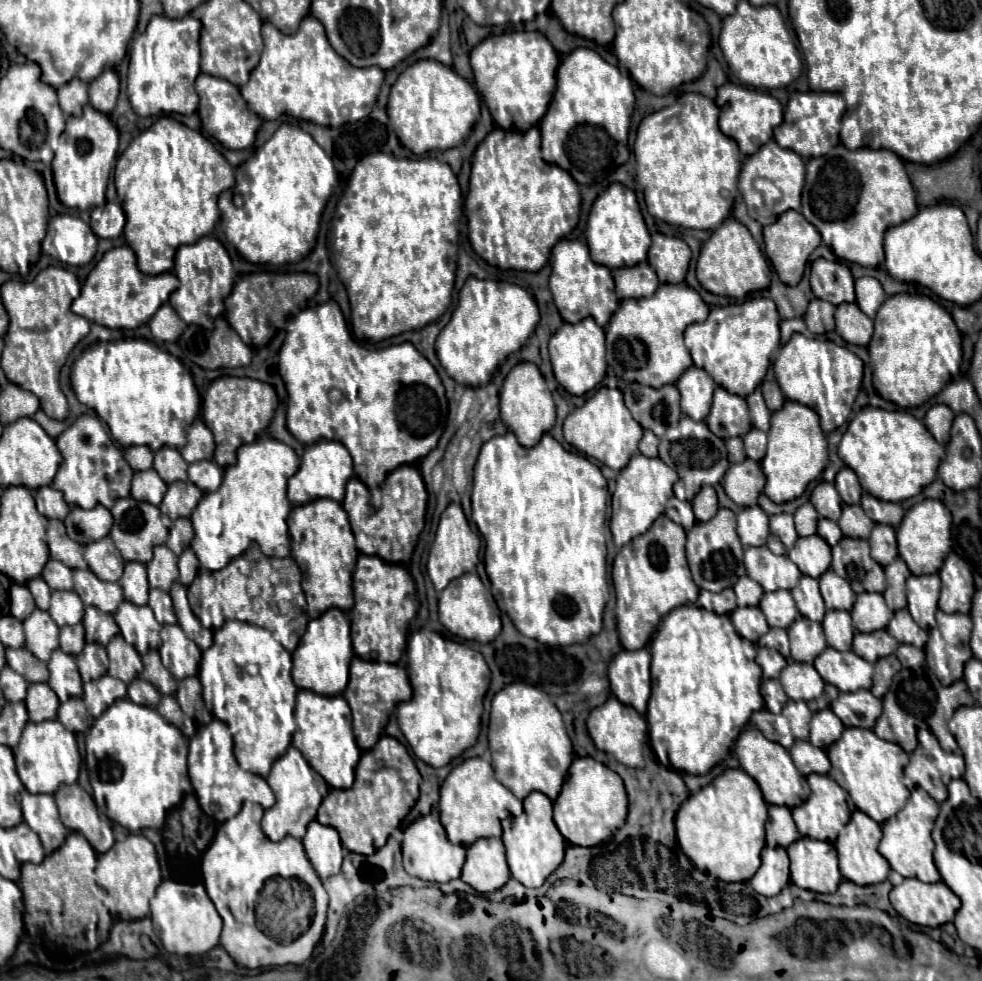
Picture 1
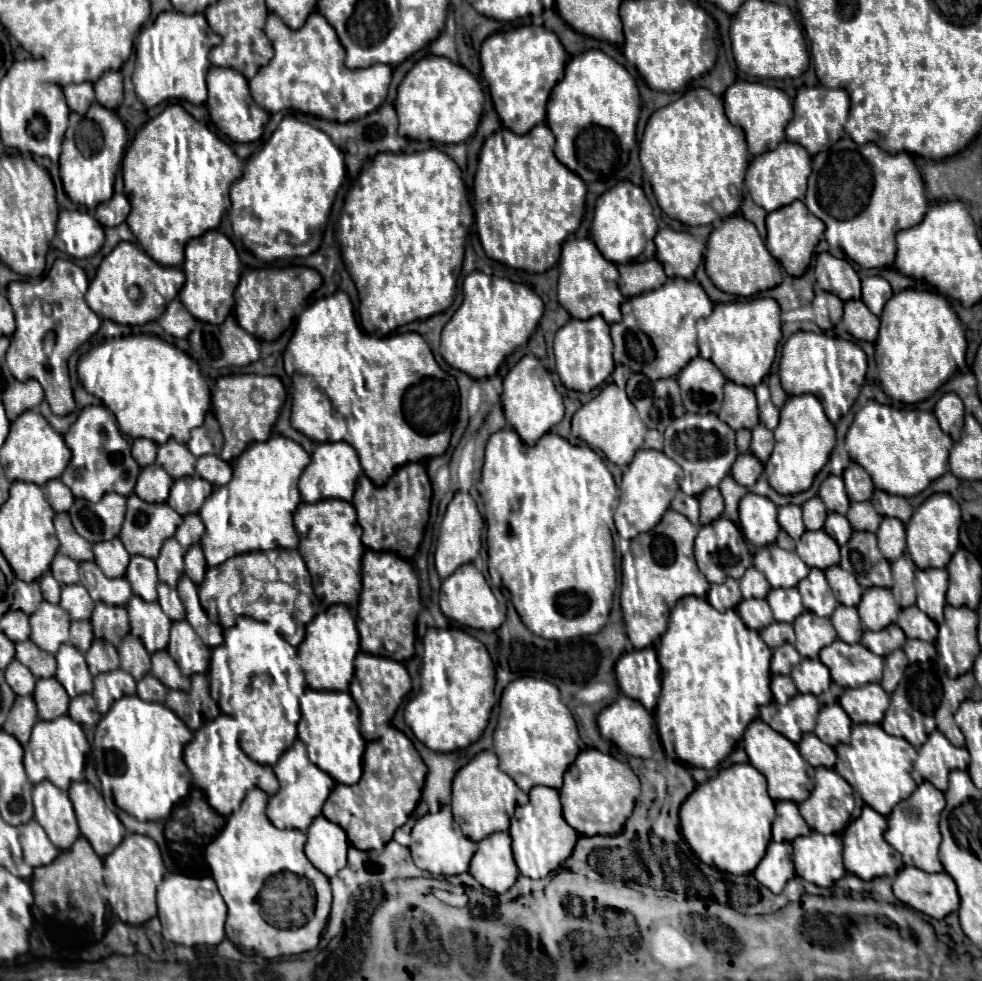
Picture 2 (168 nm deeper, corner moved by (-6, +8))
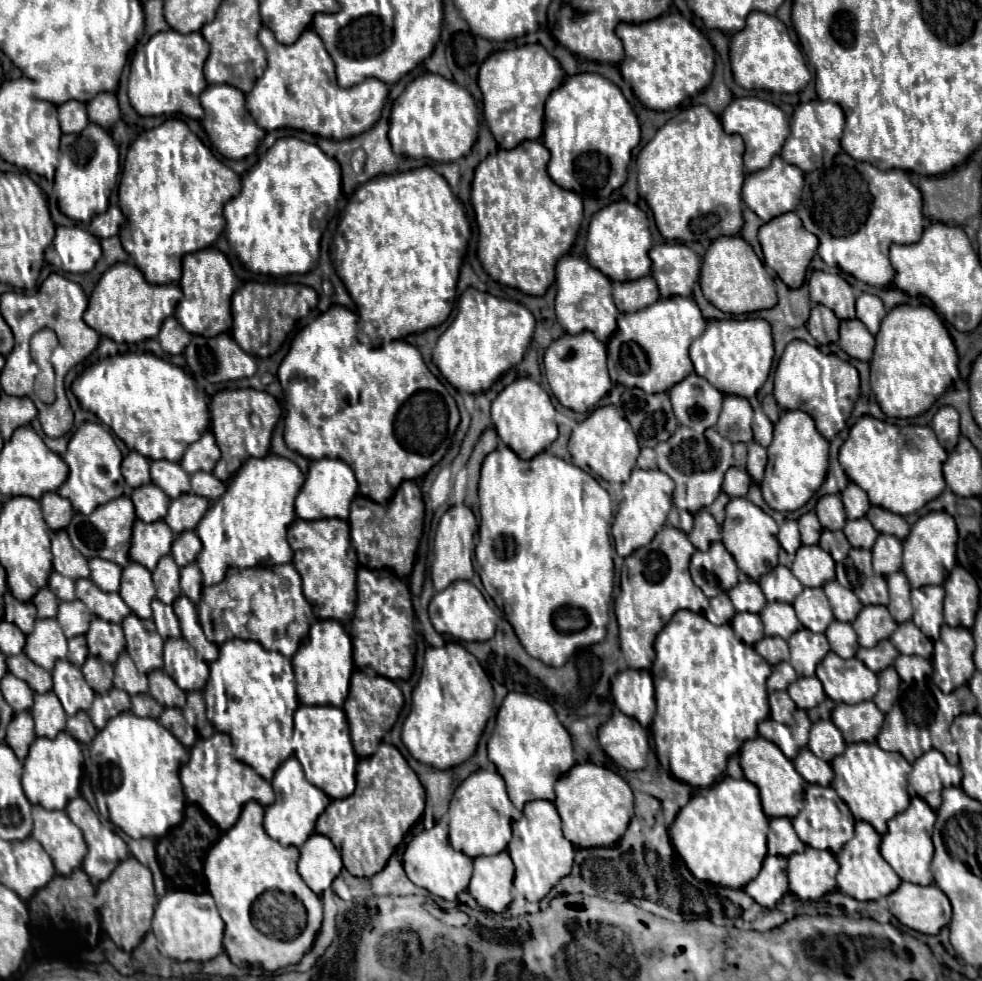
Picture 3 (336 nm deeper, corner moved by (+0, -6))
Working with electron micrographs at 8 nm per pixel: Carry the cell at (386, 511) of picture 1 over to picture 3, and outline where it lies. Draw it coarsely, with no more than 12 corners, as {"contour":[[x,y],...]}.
{"contour":[[413,480],[385,506],[357,496],[349,526],[361,566],[409,576],[423,533]]}

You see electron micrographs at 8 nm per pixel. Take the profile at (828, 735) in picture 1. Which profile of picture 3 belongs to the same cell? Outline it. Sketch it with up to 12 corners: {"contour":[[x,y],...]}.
{"contour":[[831,720],[811,728],[809,750],[831,762],[845,740]]}

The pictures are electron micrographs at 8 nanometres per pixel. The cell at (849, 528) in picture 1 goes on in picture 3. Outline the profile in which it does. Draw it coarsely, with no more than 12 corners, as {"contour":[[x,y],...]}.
{"contour":[[867,518],[847,520],[853,548],[873,548],[879,532]]}

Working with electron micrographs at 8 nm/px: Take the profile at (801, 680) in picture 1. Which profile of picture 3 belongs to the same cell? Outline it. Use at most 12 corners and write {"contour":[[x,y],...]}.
{"contour":[[801,676],[787,692],[801,710],[825,700],[819,678]]}

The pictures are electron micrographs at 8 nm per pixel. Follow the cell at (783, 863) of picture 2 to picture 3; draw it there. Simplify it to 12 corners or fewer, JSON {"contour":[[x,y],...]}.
{"contour":[[767,856],[745,892],[773,908],[787,890],[787,858]]}

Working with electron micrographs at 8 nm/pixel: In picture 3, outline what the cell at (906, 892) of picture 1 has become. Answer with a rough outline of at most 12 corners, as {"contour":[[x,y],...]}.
{"contour":[[901,882],[889,912],[907,928],[939,934],[951,920],[935,886]]}

